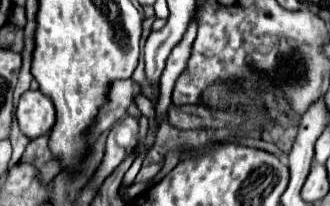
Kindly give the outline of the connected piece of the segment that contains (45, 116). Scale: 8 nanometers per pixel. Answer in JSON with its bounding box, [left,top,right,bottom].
[16,90,54,138]

